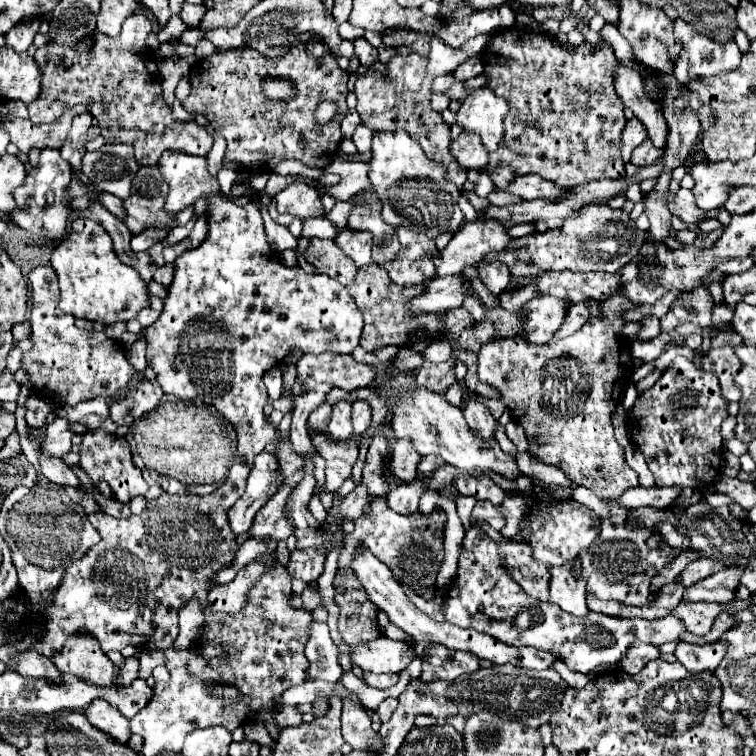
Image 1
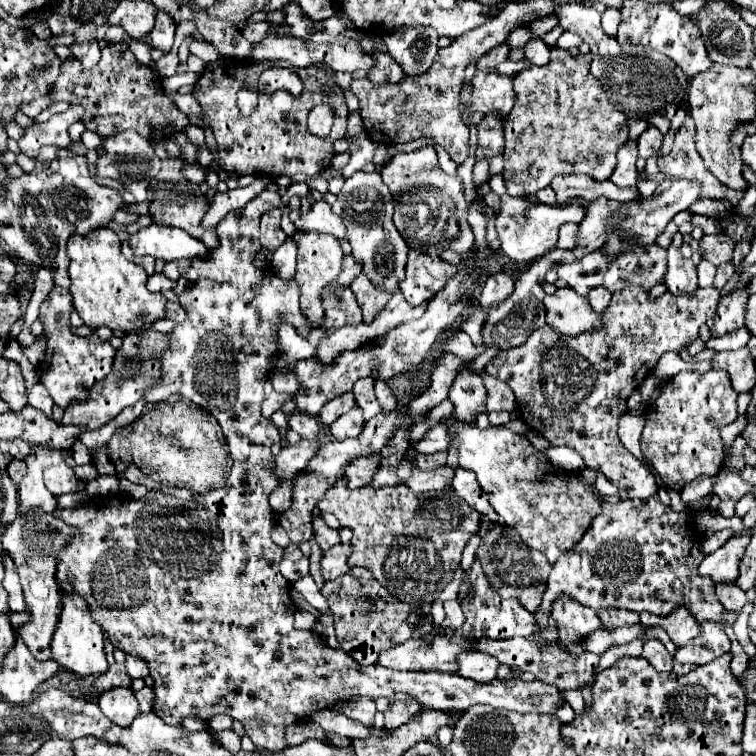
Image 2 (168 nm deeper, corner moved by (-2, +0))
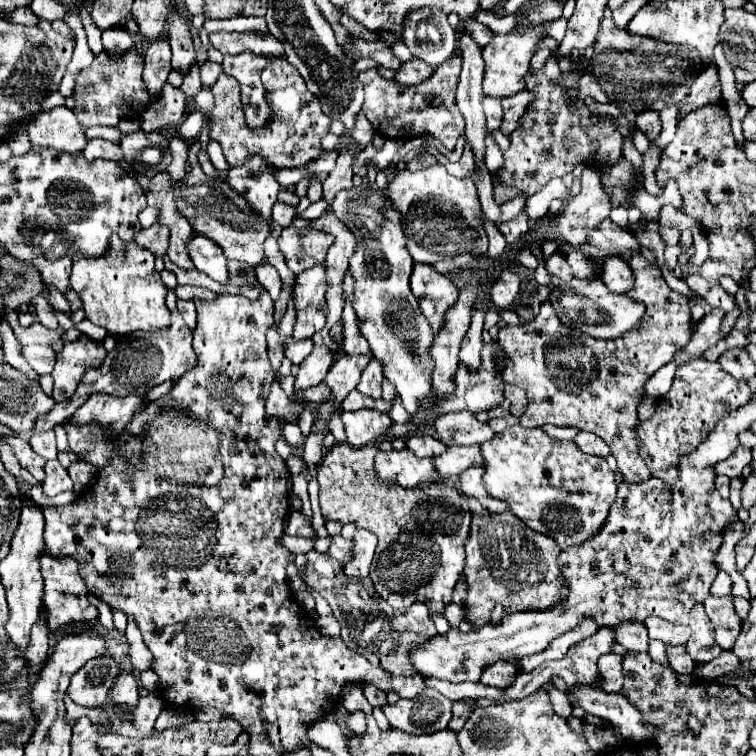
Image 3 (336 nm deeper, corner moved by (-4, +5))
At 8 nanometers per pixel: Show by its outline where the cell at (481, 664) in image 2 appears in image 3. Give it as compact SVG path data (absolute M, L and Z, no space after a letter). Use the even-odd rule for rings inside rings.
M496 661L494 665L486 665L482 669L480 681L490 687L510 687L516 679L516 665L512 661Z

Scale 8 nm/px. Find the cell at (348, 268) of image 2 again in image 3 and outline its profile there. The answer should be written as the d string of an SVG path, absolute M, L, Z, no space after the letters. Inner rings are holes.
M314 265L306 269L302 277L296 277L294 295L296 295L296 325L294 337L312 337L322 329L326 321L326 265Z

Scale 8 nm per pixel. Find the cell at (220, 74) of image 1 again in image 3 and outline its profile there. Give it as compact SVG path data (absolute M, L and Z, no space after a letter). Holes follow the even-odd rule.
M284 57L274 59L264 69L262 83L266 87L266 93L268 93L266 97L274 115L264 127L258 127L258 129L250 129L244 121L240 89L234 77L222 73L218 81L212 85L214 109L206 113L206 127L210 131L210 137L222 145L224 157L230 163L230 167L244 165L246 159L252 155L260 155L270 165L284 167L284 169L304 167L310 161L318 159L324 153L324 147L320 141L330 131L332 119L322 113L318 97L306 89L306 83L300 77L298 69L292 63L288 63Z

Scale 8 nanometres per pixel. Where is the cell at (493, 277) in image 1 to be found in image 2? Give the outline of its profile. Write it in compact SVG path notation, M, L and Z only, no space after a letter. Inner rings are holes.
M506 272L490 274L480 292L480 306L498 306L504 298L514 292L514 280Z

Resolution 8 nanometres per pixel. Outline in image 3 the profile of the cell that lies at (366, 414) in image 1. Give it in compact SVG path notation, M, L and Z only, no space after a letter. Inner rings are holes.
M372 359L368 363L368 367L362 371L362 377L360 377L360 383L358 383L358 391L372 397L372 399L380 399L382 395L382 379L384 379L384 371L382 371L382 363L378 359Z

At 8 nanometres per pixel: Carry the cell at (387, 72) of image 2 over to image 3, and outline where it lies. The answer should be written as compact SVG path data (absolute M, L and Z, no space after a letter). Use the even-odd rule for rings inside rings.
M412 59L402 63L402 67L394 73L394 81L398 81L400 85L416 85L418 81L426 81L430 73L432 73L430 65L426 65L424 61Z

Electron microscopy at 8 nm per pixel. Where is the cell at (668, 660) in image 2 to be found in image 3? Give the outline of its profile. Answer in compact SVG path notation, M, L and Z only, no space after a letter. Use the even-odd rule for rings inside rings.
M668 645L668 647L666 647L666 655L668 655L670 667L672 667L676 673L680 673L680 675L692 673L694 661L690 661L690 657L688 657L688 653L686 653L686 649L684 649L682 645L676 645L676 647Z

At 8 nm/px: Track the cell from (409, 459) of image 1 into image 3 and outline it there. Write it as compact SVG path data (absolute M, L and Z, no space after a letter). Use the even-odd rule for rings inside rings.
M448 413L442 417L436 417L434 423L436 437L446 445L476 445L482 441L488 441L494 431L488 423L480 423L472 413Z

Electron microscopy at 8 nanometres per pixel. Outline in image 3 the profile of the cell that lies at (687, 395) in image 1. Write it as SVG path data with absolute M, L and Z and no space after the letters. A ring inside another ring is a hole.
M700 357L677 368L671 388L663 397L656 407L656 413L638 425L638 435L642 439L640 455L650 467L652 477L662 479L664 483L674 483L680 475L678 461L692 453L710 435L722 417L726 417L732 409L736 411L746 405L746 401L750 401L750 389L746 381L730 377L718 365L718 361L710 363ZM682 397L686 397L688 403L682 403Z

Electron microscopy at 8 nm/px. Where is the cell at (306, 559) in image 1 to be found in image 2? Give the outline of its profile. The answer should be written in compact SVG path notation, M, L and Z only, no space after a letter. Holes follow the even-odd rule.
M338 544L334 548L330 548L328 552L324 552L322 556L322 578L324 580L336 580L338 576L344 576L352 570L352 566L348 566L348 558L352 554L352 544Z

